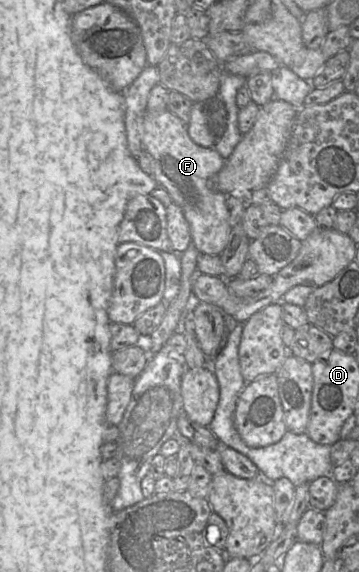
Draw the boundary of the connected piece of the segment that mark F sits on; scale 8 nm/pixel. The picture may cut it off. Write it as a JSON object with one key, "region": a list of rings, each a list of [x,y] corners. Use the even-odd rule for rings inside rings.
{"region":[[[167,109],[145,113],[141,142],[143,149],[155,160],[153,179],[183,211],[190,227],[191,244],[200,254],[220,255],[231,231],[226,205],[228,195],[212,188],[212,179],[223,168],[226,160],[214,147],[205,148],[194,143],[188,134],[187,124]]]}

